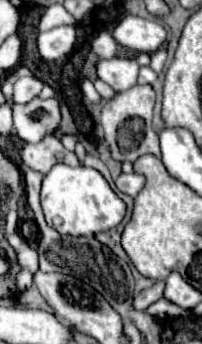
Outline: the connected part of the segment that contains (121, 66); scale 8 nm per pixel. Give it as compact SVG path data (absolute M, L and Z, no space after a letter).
M111 57L97 63L97 77L111 85L117 93L133 87L137 83L139 63L135 59Z

